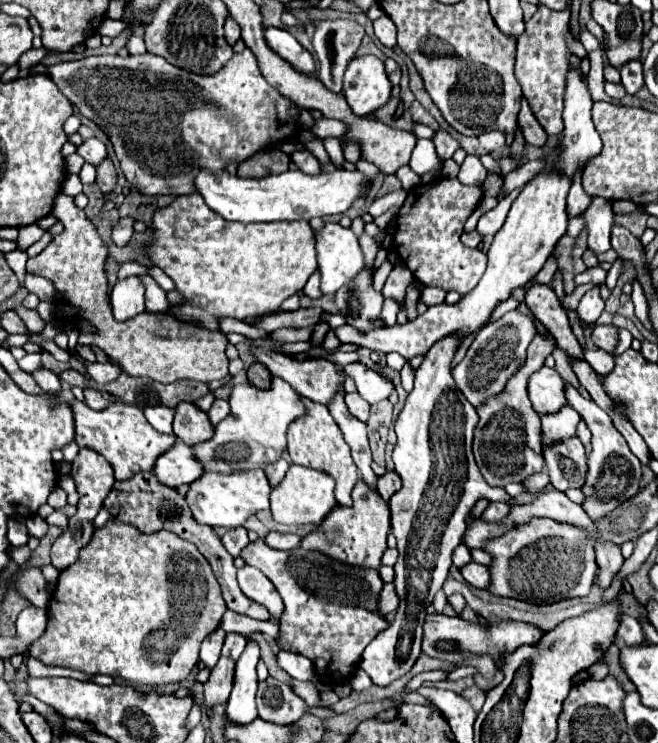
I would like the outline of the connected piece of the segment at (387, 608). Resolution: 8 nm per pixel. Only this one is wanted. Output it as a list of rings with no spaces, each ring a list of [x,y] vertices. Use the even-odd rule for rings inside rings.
[[[384,584],[382,594],[380,594],[380,614],[386,616],[386,614],[394,612],[398,608],[398,602],[400,602],[400,598],[394,590],[394,584]]]

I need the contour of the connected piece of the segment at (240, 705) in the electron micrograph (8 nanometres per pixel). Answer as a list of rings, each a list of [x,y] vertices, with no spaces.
[[[248,642],[244,654],[236,662],[234,688],[226,706],[226,714],[232,724],[250,724],[258,718],[256,702],[254,702],[258,688],[258,678],[256,678],[258,658],[260,658],[260,650],[256,642]]]

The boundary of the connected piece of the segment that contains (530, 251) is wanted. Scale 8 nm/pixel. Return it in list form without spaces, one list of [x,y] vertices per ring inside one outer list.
[[[544,172],[524,186],[518,198],[512,202],[506,222],[494,234],[492,246],[488,248],[488,268],[480,278],[478,286],[464,294],[456,304],[438,304],[428,306],[424,314],[416,320],[406,322],[404,326],[388,326],[386,330],[372,330],[372,334],[356,334],[352,326],[336,328],[340,342],[352,342],[376,352],[398,352],[404,360],[414,356],[426,356],[426,352],[438,340],[446,336],[460,336],[462,340],[478,332],[492,316],[494,308],[508,300],[514,288],[528,284],[544,266],[548,256],[554,252],[558,240],[566,234],[568,216],[566,216],[566,196],[570,190],[570,180],[558,172]]]

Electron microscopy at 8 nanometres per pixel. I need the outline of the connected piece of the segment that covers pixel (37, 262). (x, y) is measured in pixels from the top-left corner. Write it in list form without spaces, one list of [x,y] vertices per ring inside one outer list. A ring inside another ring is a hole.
[[[62,191],[54,198],[52,214],[62,222],[64,232],[58,234],[52,240],[52,244],[48,248],[44,248],[38,256],[28,258],[26,272],[34,274],[34,276],[44,276],[54,284],[56,302],[60,302],[58,304],[60,310],[54,312],[54,322],[56,324],[62,326],[62,318],[64,318],[62,302],[64,302],[64,306],[76,308],[76,312],[70,316],[70,320],[78,322],[78,326],[88,322],[94,328],[94,332],[80,332],[78,344],[80,346],[96,346],[96,348],[100,348],[108,358],[112,358],[122,368],[122,372],[126,372],[128,376],[134,376],[134,378],[146,376],[146,378],[158,380],[162,384],[172,384],[176,380],[186,380],[186,378],[200,380],[200,382],[212,382],[212,380],[220,380],[220,378],[228,376],[228,358],[224,354],[228,340],[226,340],[226,336],[222,332],[212,332],[212,330],[198,328],[198,326],[192,326],[188,322],[176,320],[176,316],[172,312],[156,314],[156,312],[146,312],[144,310],[144,314],[140,314],[140,318],[130,318],[130,320],[118,322],[112,316],[112,306],[110,306],[110,300],[108,300],[108,276],[106,276],[106,270],[104,270],[104,264],[106,264],[106,258],[108,258],[108,248],[106,248],[104,240],[100,238],[98,230],[86,218],[84,210],[80,210],[76,206],[74,198],[70,198]]]

